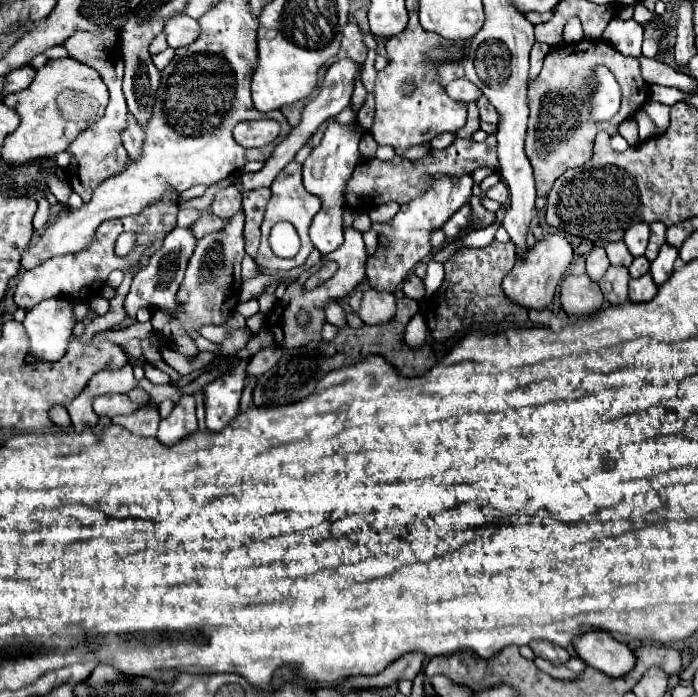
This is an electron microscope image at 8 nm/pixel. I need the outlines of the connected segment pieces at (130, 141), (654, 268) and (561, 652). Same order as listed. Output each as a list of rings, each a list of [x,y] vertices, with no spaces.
[[[128,121],[128,129],[124,131],[124,149],[128,151],[128,157],[140,157],[142,145],[144,145],[144,131],[142,127],[132,125],[134,121]]]
[[[662,245],[658,257],[650,265],[650,275],[658,287],[674,273],[676,259],[678,259],[678,249],[674,249],[672,245]]]
[[[530,641],[528,647],[538,655],[538,657],[544,657],[552,663],[562,663],[566,661],[570,655],[566,653],[566,649],[558,647],[558,645],[552,645],[552,643],[546,643],[546,641]]]

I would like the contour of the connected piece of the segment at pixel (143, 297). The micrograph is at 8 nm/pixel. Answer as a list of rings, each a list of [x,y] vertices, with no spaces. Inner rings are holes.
[[[180,229],[180,231],[172,231],[166,235],[164,239],[164,245],[162,249],[152,255],[148,259],[148,265],[146,269],[142,269],[134,281],[132,281],[132,287],[128,291],[128,301],[124,299],[124,309],[128,313],[130,319],[136,321],[136,313],[138,309],[142,307],[156,307],[156,309],[162,309],[166,313],[174,313],[176,309],[176,291],[178,291],[178,285],[182,283],[182,277],[184,277],[184,271],[186,271],[186,265],[188,265],[188,259],[192,257],[192,251],[196,247],[196,237],[192,233],[192,229]]]

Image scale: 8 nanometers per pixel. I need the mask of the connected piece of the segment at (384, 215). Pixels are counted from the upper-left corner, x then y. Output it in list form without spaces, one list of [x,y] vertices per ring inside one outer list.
[[[388,201],[388,203],[382,203],[382,205],[374,207],[374,209],[370,209],[370,211],[368,211],[368,215],[370,215],[370,219],[372,219],[372,221],[388,221],[390,217],[394,217],[394,213],[396,213],[398,209],[400,209],[400,205],[398,205],[398,203]]]

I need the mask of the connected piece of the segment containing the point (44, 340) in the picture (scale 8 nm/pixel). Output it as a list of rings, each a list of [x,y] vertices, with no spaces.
[[[46,299],[38,303],[34,309],[26,313],[26,319],[24,319],[24,327],[30,337],[30,353],[44,361],[58,361],[66,353],[66,347],[76,323],[78,321],[74,317],[74,307],[68,299]]]

